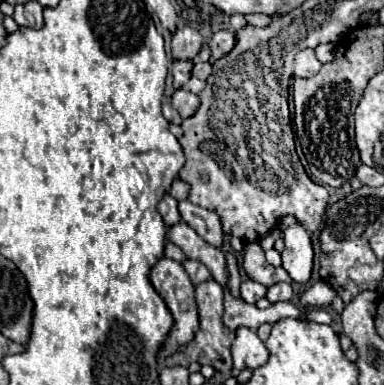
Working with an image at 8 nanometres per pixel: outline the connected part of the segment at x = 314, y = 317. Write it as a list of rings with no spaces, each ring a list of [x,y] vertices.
[[[309,309],[309,311],[305,311],[305,315],[301,319],[311,319],[315,323],[331,323],[331,315],[325,309],[321,309],[321,311]]]

